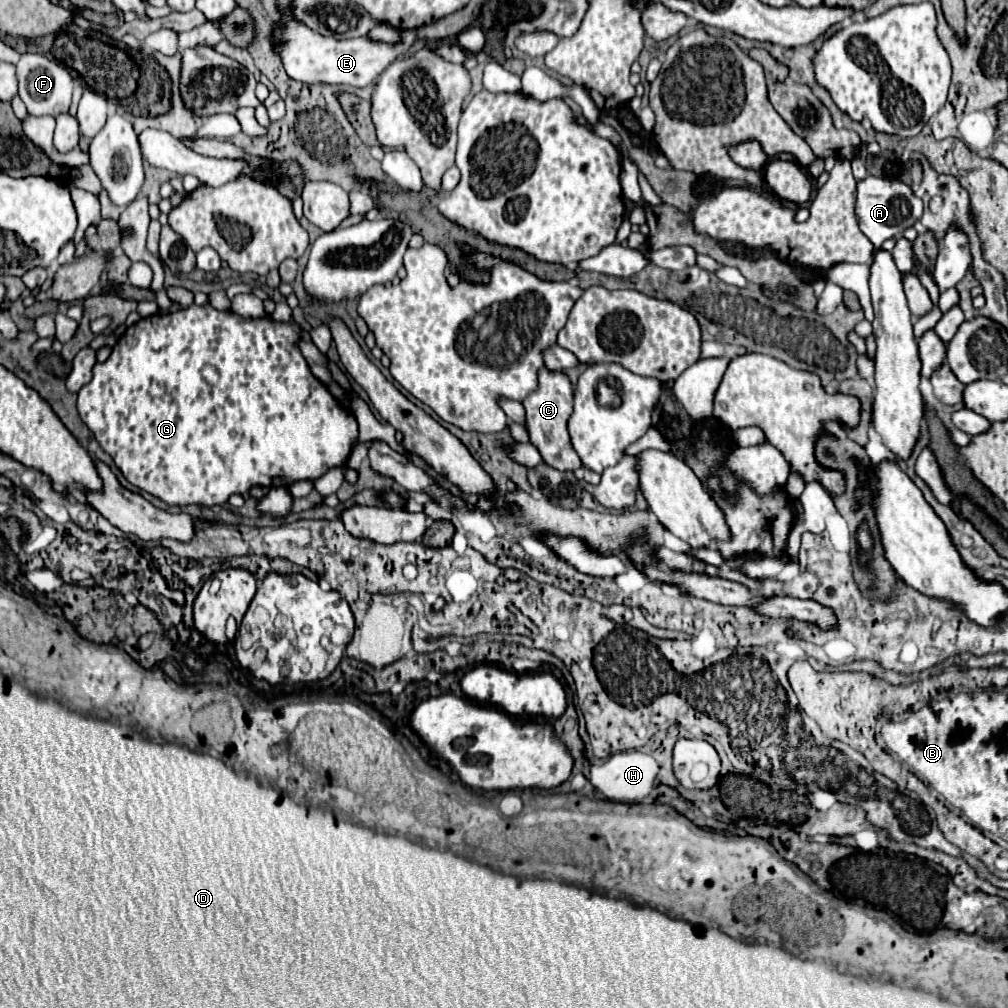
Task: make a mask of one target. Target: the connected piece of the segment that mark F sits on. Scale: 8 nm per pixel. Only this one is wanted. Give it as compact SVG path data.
M23 53L17 63L17 79L19 79L19 97L23 99L31 115L57 117L69 111L71 93L73 93L73 77L63 65L49 61L45 55L39 55L39 53Z

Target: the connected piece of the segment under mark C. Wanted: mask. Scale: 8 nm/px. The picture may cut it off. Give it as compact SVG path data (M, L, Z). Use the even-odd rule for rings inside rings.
M543 367L539 371L539 387L525 399L525 413L529 443L537 447L543 461L559 471L577 471L581 467L581 459L575 453L567 431L567 423L573 413L573 389L569 377L565 373L553 373Z

